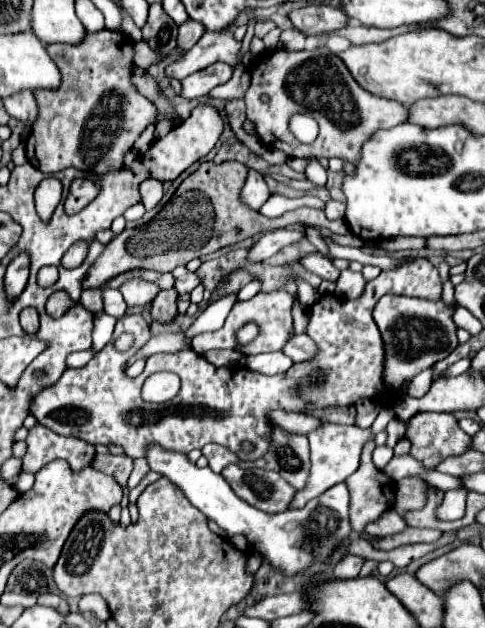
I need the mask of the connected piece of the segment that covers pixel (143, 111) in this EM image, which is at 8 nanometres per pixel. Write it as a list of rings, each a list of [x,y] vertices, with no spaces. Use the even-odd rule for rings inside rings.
[[[103,29],[99,33],[85,35],[85,41],[81,41],[81,45],[47,45],[47,53],[59,67],[61,85],[57,89],[37,89],[37,93],[33,93],[39,107],[39,115],[25,141],[27,161],[39,167],[43,173],[57,173],[67,167],[77,167],[101,175],[109,169],[123,167],[125,153],[131,151],[141,131],[147,125],[155,123],[157,113],[155,105],[143,95],[139,95],[131,85],[133,41],[119,31]]]

